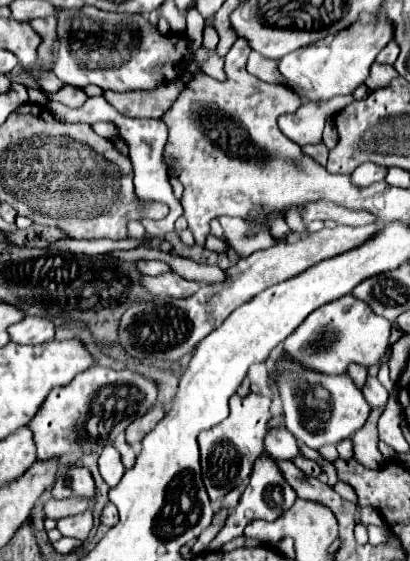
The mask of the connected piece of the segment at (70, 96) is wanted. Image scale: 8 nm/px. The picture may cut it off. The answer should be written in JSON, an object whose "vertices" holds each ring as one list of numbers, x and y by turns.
{"vertices":[[66,84,66,86,64,86,62,90,58,90,54,96,56,96,58,102,62,102,62,104,66,104,66,106,70,106,70,108,82,106,82,102,86,102,86,98,88,98,82,88,76,88,76,86,70,86,70,84]]}

